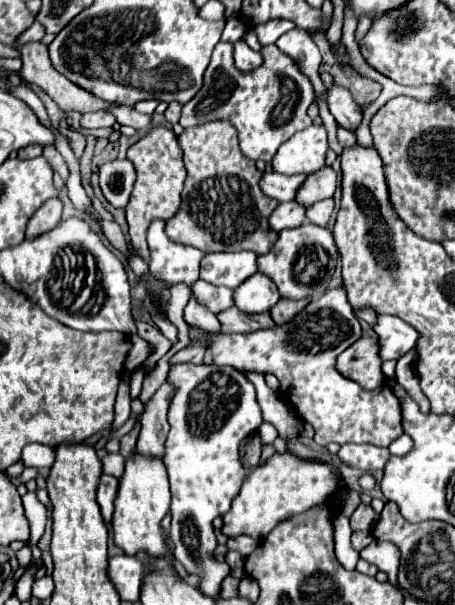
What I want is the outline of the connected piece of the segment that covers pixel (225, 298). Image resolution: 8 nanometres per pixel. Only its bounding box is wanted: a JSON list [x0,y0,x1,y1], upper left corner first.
[190,279,234,313]

